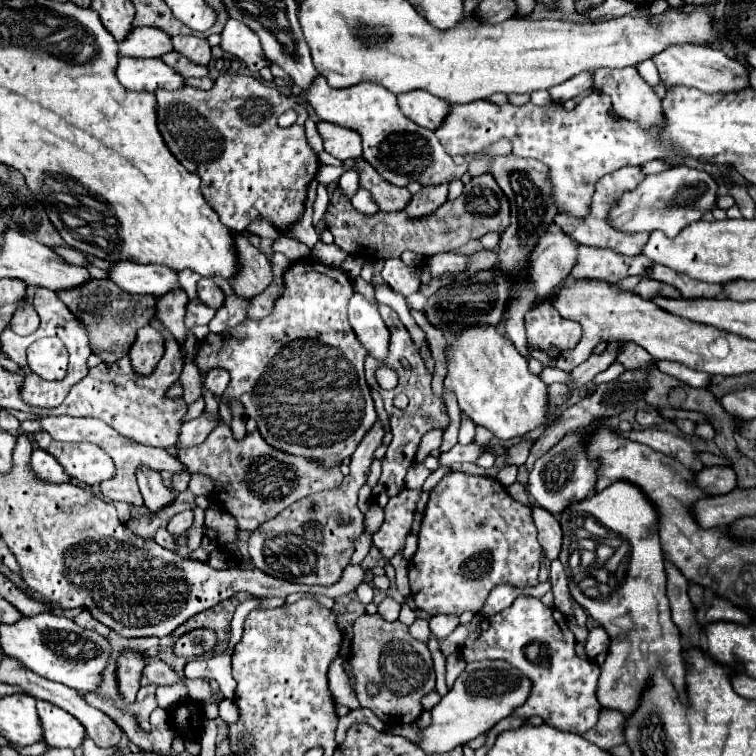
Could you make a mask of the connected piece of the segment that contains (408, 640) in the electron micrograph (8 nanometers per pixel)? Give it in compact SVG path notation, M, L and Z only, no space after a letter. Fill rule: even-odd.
M363 614L353 622L353 630L355 636L349 654L349 666L355 678L355 690L361 706L369 708L377 718L381 718L389 726L417 722L423 712L421 698L435 688L435 670L431 666L431 652L427 644L411 638L407 626L399 620L387 622L379 614ZM369 680L381 686L381 692L377 696L367 694L365 686Z

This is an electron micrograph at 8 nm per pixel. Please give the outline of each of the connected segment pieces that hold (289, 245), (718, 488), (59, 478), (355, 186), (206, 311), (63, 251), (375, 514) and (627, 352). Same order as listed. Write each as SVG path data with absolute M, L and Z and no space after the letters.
M277 238L273 244L273 250L283 252L293 262L299 262L311 254L311 250L305 244L301 244L299 240L293 240L293 238Z
M711 466L697 472L695 484L701 486L701 490L707 490L707 494L719 496L719 494L729 494L737 488L737 476L729 466Z
M43 450L33 452L31 468L35 470L35 474L39 474L47 482L69 482L67 474L63 474L63 468L55 462L55 458L51 458L51 454Z
M353 168L345 170L345 174L339 180L339 188L351 198L351 194L355 194L355 190L359 190L359 174Z
M193 300L187 304L187 314L185 314L185 326L187 328L193 328L193 326L199 326L199 324L209 324L211 318L215 316L215 310L205 306L203 302Z
M59 248L59 250L55 250L59 256L63 256L67 262L71 262L71 264L75 264L75 266L91 266L89 264L89 260L87 260L87 256L83 254L83 252L79 252L79 250L73 250L73 248Z
M371 504L371 508L365 514L365 532L369 532L373 536L381 524L383 524L383 508Z
M627 342L623 346L623 350L617 355L616 362L623 364L625 369L631 370L649 367L653 363L653 358L641 346L635 346L635 343Z

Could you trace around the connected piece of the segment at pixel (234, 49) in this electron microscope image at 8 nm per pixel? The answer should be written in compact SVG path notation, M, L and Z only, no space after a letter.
M231 18L225 26L225 30L221 32L221 38L223 38L221 48L227 50L229 54L237 56L241 62L245 62L245 66L253 74L257 74L261 68L269 66L269 60L263 54L259 36L243 22Z

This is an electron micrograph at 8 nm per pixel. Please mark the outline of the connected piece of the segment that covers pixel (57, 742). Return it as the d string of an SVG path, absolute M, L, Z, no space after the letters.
M37 700L37 710L39 710L39 718L43 722L43 734L45 734L45 742L53 748L79 748L85 740L85 728L83 724L71 716L69 712Z

